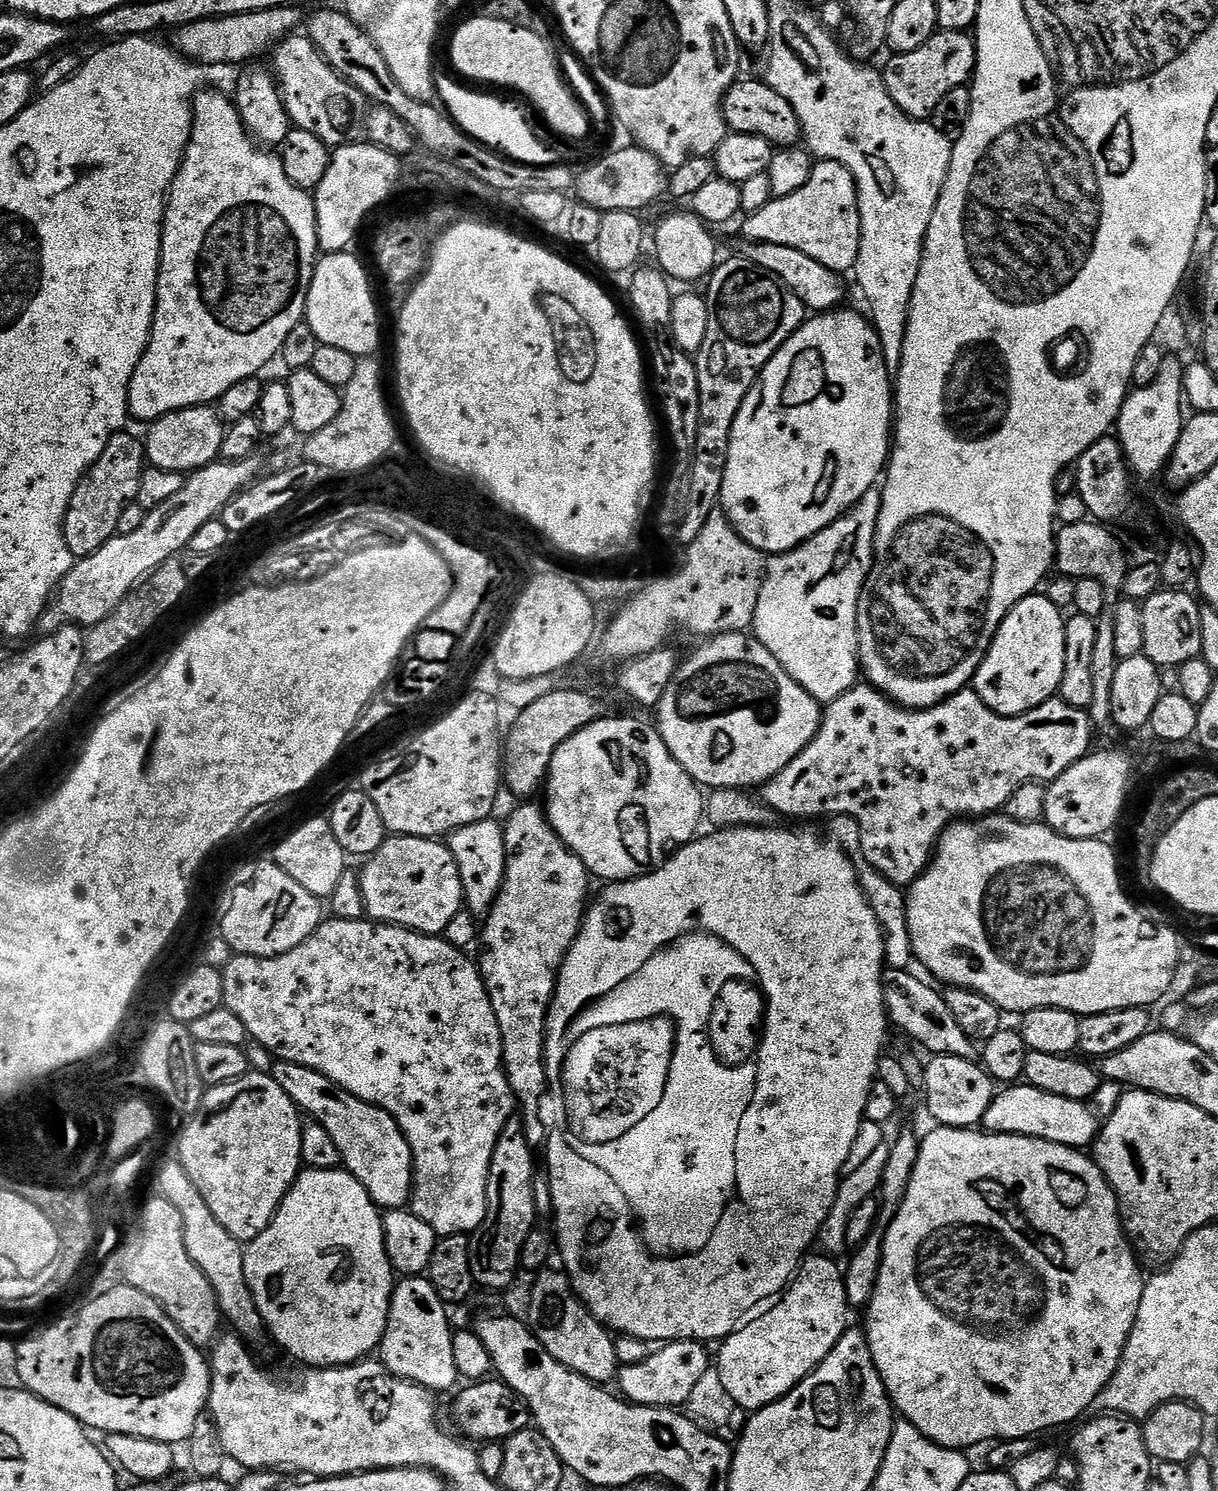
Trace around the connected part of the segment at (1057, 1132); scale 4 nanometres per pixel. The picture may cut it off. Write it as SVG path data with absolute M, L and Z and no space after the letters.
M1027 1082L1001 1087L993 1095L982 1121L983 1131L986 1132L1029 1136L1077 1150L1087 1149L1087 1144L1088 1147L1095 1145L1101 1127L1101 1121L1085 1101L1058 1098L1058 1094L1046 1094L1046 1090L1038 1090Z

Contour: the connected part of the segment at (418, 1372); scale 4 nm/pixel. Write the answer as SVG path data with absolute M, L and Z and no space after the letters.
M404 1278L393 1287L392 1305L378 1359L399 1380L422 1386L437 1394L448 1392L461 1379L454 1366L450 1312L427 1278Z

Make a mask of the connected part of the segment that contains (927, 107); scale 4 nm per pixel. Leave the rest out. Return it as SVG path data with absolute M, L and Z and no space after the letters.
M937 31L918 50L901 52L891 57L885 68L882 68L884 85L894 98L894 102L906 115L915 120L928 120L934 106L950 90L963 88L971 81L976 70L976 41L967 31L945 32Z

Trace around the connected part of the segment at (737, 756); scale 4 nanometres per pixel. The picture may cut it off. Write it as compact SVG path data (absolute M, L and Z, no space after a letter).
M743 632L722 633L697 644L700 645L688 657L685 655L681 659L679 668L672 676L670 686L666 686L660 703L655 709L654 715L656 715L657 720L655 720L655 723L658 725L660 737L666 742L672 757L691 774L692 779L697 784L705 789L752 790L755 784L763 786L768 783L770 778L774 778L774 774L778 774L786 765L794 762L794 758L798 758L798 754L802 754L802 750L806 750L806 746L810 746L810 742L820 729L822 719L821 701L814 699L806 690L802 690L802 686L798 686L798 682L794 682L794 678L790 678L790 674L786 674L786 670L782 670L782 666L774 658L774 654L770 654L770 650L766 650L766 646L758 643L755 635Z

